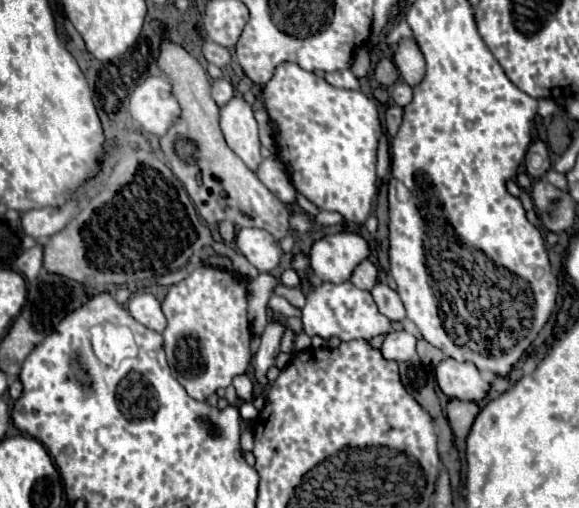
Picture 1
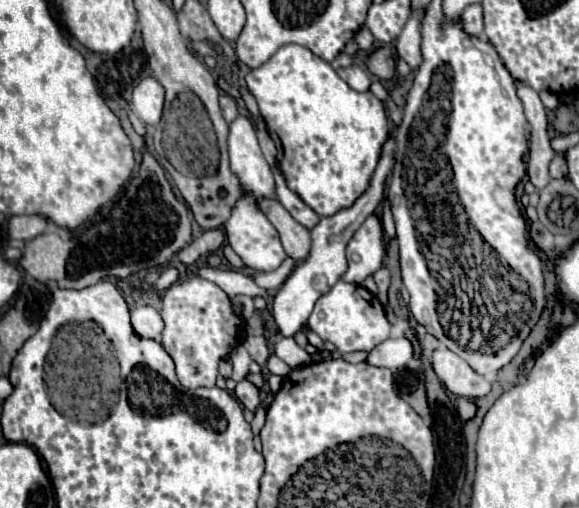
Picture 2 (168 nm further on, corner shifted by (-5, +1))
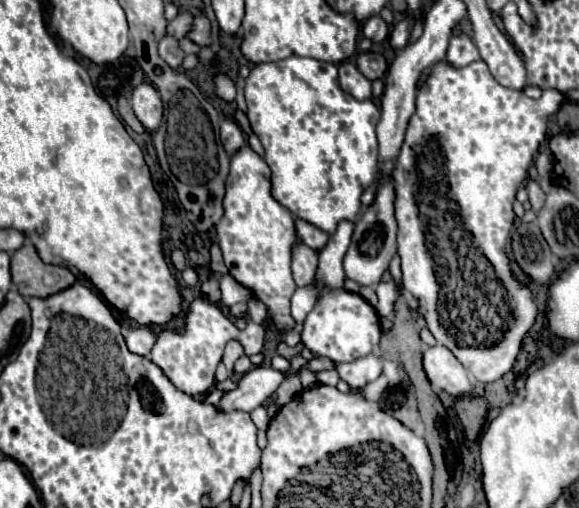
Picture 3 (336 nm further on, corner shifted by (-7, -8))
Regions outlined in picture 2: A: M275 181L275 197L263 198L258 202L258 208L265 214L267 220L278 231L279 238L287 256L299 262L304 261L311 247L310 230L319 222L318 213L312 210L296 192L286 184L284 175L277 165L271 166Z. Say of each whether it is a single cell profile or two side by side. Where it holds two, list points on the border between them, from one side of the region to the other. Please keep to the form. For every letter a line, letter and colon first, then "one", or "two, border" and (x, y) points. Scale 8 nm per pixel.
A: two, border (275, 196), (279, 203), (308, 231)

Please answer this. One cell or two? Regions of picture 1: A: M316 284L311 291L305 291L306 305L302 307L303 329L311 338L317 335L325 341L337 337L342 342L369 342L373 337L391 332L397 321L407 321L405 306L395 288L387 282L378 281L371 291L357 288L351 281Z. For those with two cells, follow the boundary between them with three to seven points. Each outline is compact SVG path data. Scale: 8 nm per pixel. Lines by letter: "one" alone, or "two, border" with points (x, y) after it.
A: two, border (370, 291), (376, 307), (393, 324)

